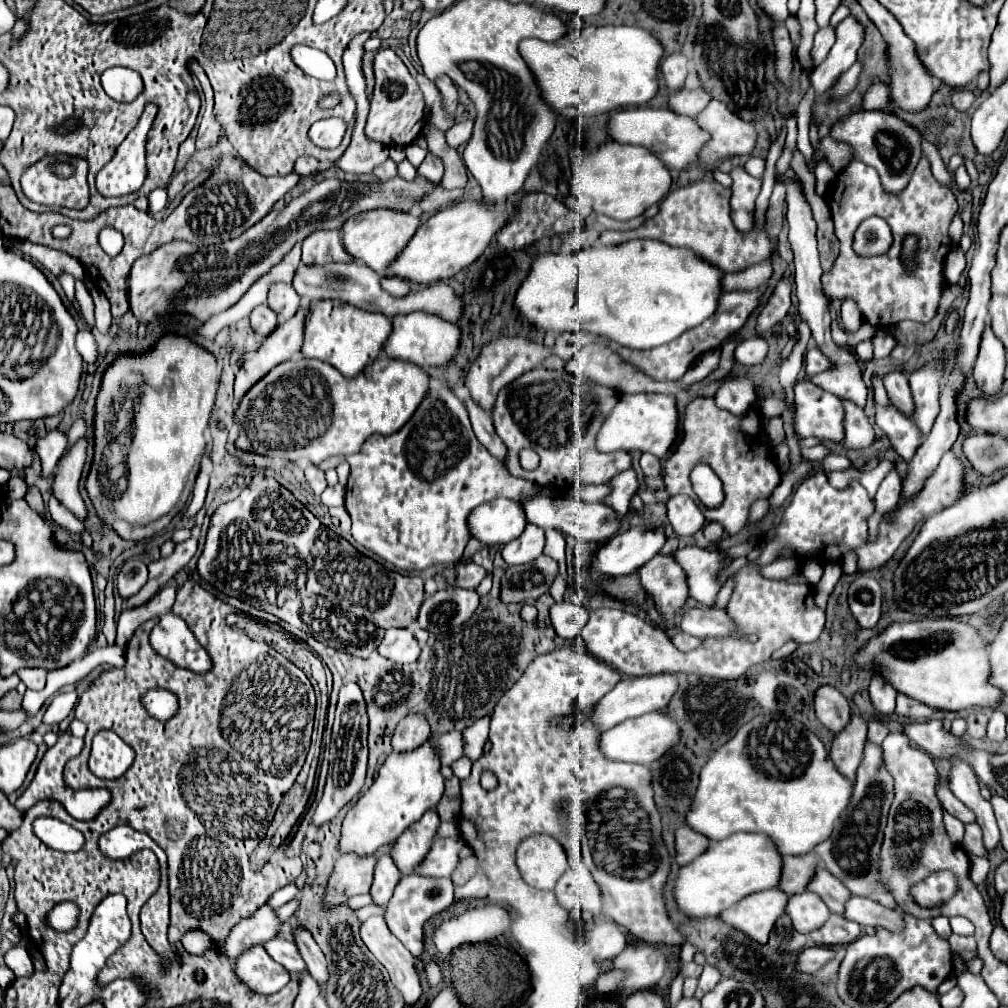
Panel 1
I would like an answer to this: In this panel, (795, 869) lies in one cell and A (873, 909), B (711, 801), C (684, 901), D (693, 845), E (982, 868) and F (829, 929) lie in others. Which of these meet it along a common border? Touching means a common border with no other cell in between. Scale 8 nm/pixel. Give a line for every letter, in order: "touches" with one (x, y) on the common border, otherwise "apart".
A: apart
B: touches (797, 855)
C: touches (780, 872)
D: apart
E: apart
F: apart

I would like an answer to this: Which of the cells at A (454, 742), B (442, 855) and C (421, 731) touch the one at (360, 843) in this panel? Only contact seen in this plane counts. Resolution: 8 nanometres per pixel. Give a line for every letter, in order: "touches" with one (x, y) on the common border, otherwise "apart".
A: touches (436, 753)
B: apart
C: touches (411, 750)

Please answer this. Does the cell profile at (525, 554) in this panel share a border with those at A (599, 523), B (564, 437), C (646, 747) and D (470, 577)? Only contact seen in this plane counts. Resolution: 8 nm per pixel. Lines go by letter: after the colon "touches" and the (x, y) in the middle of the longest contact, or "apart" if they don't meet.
A: touches (536, 525)
B: apart
C: apart
D: apart

